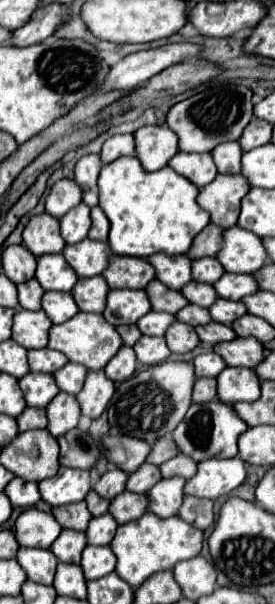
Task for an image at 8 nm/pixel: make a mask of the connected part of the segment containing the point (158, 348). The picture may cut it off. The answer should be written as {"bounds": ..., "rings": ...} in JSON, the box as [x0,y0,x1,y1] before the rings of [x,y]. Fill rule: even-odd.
{"bounds":[133,335,171,365],"rings":[[[143,335],[135,345],[133,345],[135,353],[137,353],[137,359],[143,363],[143,365],[157,365],[161,361],[165,361],[171,351],[165,343],[163,337],[147,337]]]}

